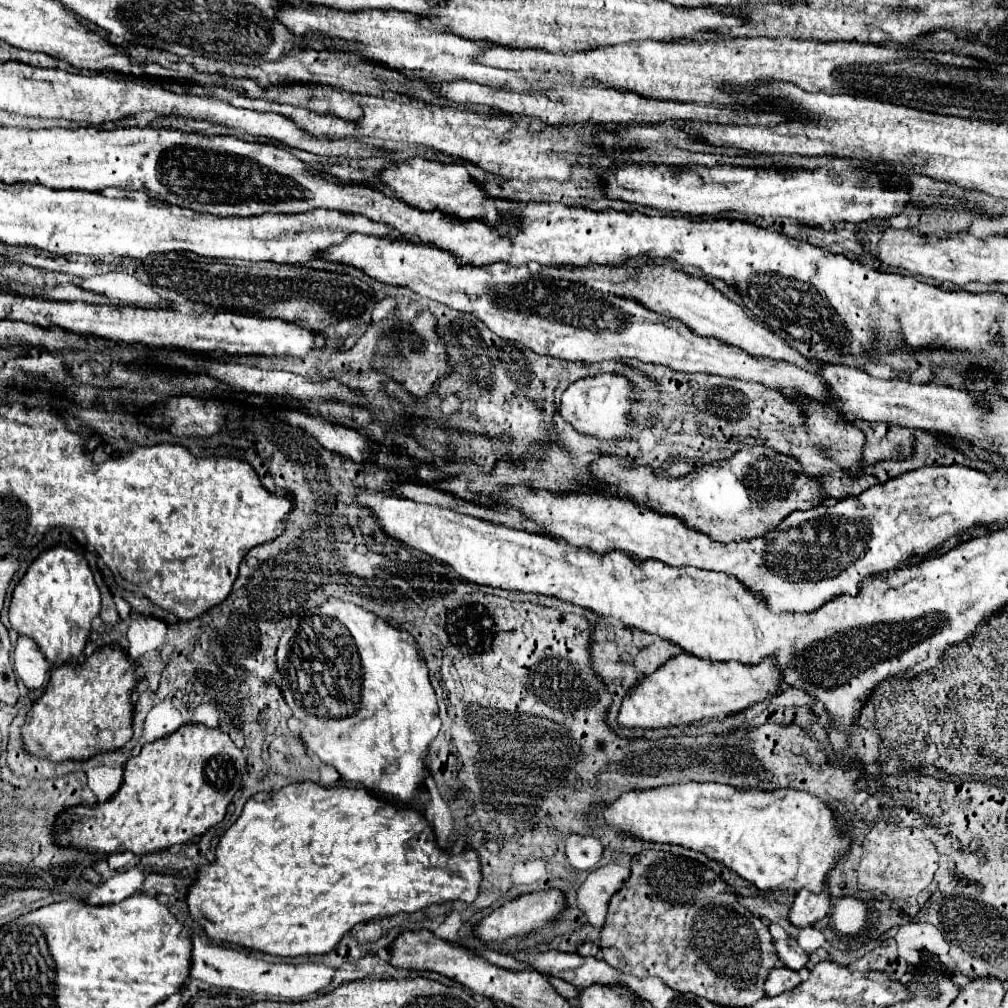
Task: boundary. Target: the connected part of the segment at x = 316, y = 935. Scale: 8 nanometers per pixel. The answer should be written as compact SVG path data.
M298 782L278 792L258 792L246 802L240 818L220 836L220 842L216 846L216 860L210 862L208 866L198 866L196 880L190 884L188 894L186 894L186 904L188 904L192 920L196 920L198 926L204 930L204 934L216 944L220 942L226 942L232 946L238 944L248 950L282 956L282 958L328 954L358 922L368 922L374 916L392 916L396 912L416 912L436 902L446 902L446 900L472 902L476 898L478 886L482 880L476 852L466 850L462 854L448 854L436 846L436 840L432 844L432 840L434 840L432 826L426 822L426 818L420 812L410 810L410 808L394 808L374 798L364 788L324 788L314 782Z

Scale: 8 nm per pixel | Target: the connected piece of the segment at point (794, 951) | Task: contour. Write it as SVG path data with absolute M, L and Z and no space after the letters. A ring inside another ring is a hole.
M794 938L776 940L776 954L778 954L780 962L792 970L800 970L808 962L808 954L798 946L798 942Z

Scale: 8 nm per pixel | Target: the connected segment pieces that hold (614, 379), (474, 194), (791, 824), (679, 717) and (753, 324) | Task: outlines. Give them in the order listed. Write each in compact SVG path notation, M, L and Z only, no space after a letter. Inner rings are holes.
M606 372L592 378L582 378L564 390L560 416L580 434L602 442L618 442L626 438L626 428L630 428L630 408L636 402L632 398L634 392L634 384L624 374Z
M414 158L410 162L388 166L382 170L382 182L396 192L406 204L420 208L420 210L440 210L456 216L460 220L484 220L488 224L498 224L502 212L496 208L496 200L478 186L464 166L446 166L440 162L430 162L422 158Z
M684 782L660 788L624 792L614 804L602 808L602 818L608 826L632 834L644 842L670 842L706 854L722 862L738 876L746 878L760 890L790 890L802 888L820 892L826 874L836 860L848 850L848 840L840 834L832 810L816 796L798 790L742 790L730 784L716 782Z
M674 656L662 664L654 674L646 676L624 696L618 724L622 728L666 728L666 726L688 726L698 720L716 716L728 716L742 712L754 702L762 702L772 696L782 682L782 674L772 660L762 660L756 666L740 662L710 662L696 656Z
M644 264L640 268L640 280L636 284L630 284L630 298L638 300L646 308L664 314L668 318L682 320L688 328L692 328L696 334L702 336L714 336L722 342L740 346L752 356L768 356L774 360L786 360L790 364L796 364L808 372L818 372L818 364L798 354L794 348L790 348L780 336L776 336L772 330L768 330L764 324L752 320L736 302L726 298L720 290L716 290L706 280L688 276L676 266L660 266L660 264Z

